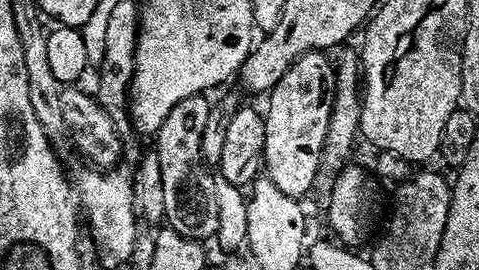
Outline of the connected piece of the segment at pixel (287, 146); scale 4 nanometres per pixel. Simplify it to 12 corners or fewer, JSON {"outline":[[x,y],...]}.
{"outline":[[323,52],[269,94],[263,165],[286,194],[320,181],[339,83]]}

